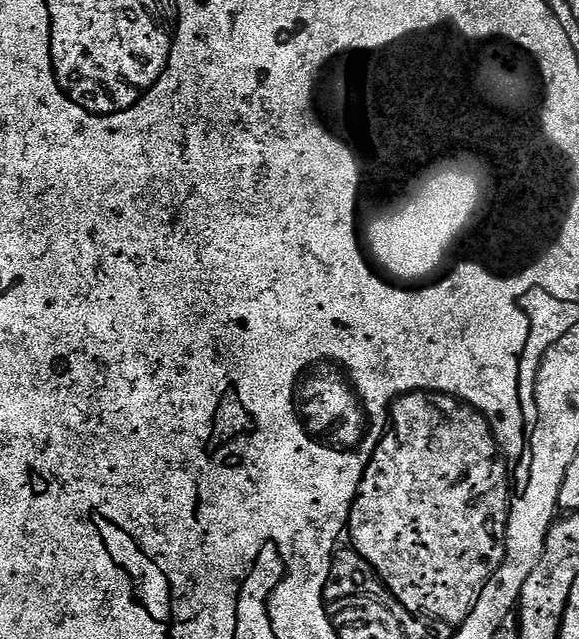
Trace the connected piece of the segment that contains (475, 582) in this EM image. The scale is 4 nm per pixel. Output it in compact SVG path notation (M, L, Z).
M424 390L415 394L415 398L399 400L395 406L395 430L391 430L387 442L375 454L375 466L367 470L367 482L363 482L363 498L359 498L359 506L355 506L355 542L359 542L356 550L363 550L375 566L379 566L383 576L390 582L395 593L402 602L412 609L427 610L431 614L439 614L439 618L447 618L447 622L459 622L467 610L471 610L471 601L485 580L485 575L495 570L499 558L503 558L503 522L507 518L507 486L503 486L503 462L495 455L495 432L487 417L479 410L474 410L468 402L454 398L451 394L436 394L426 398Z

